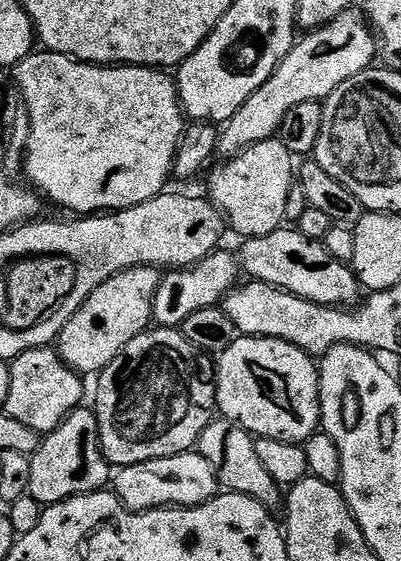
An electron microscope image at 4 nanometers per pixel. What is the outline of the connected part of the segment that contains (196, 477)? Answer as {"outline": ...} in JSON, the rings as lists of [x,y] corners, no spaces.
{"outline":[[[196,450],[120,468],[112,480],[111,487],[128,511],[138,513],[158,511],[161,507],[198,507],[219,494],[217,468]]]}

